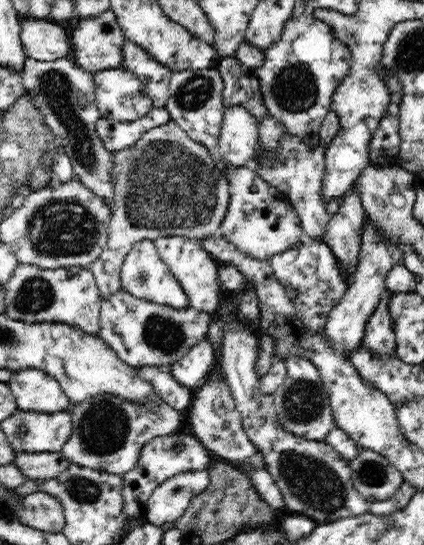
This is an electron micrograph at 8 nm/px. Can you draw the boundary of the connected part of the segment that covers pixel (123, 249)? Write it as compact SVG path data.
M173 119L159 128L151 128L134 146L112 153L114 204L108 224L108 241L100 256L87 269L94 275L101 296L115 294L121 286L120 273L127 253L141 239L167 236L193 237L199 240L219 234L219 225L229 208L229 177L215 167L207 147L189 139Z

